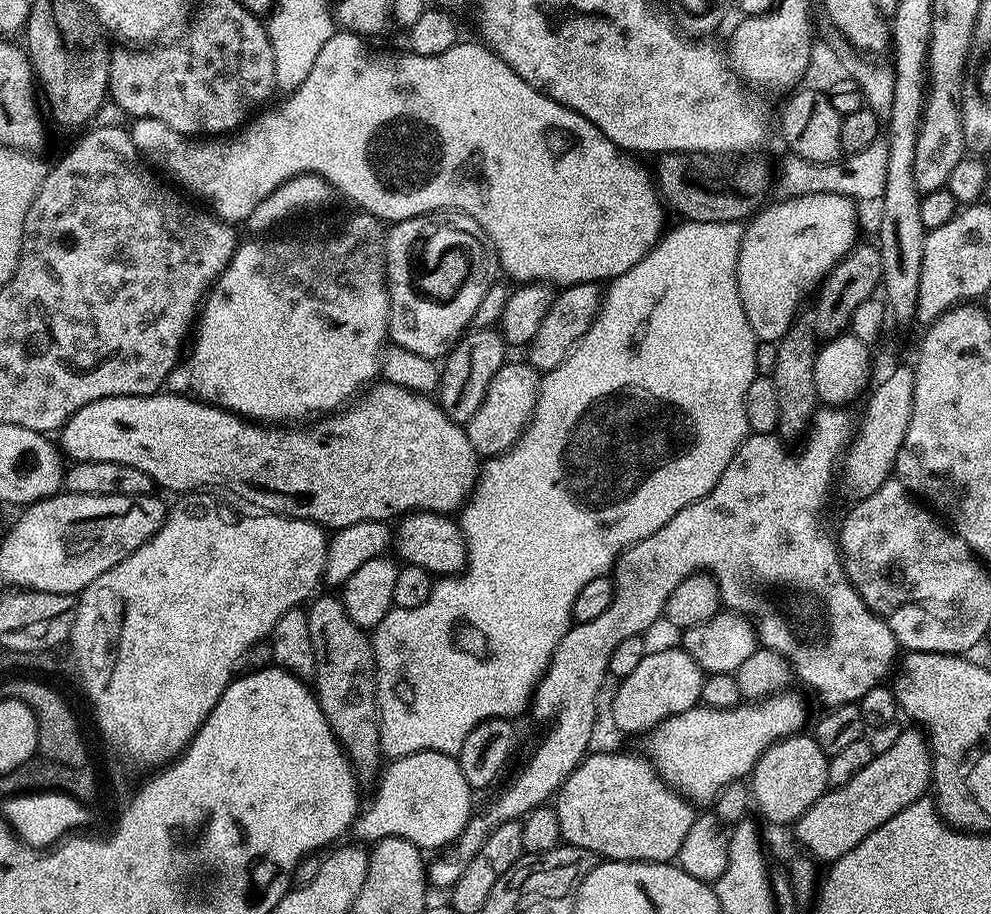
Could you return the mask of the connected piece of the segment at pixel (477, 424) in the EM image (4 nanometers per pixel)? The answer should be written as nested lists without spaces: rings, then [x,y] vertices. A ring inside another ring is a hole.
[[[505,362],[498,370],[498,374],[494,374],[494,378],[490,378],[486,398],[482,398],[482,406],[478,406],[474,418],[470,418],[470,422],[466,426],[470,446],[474,446],[477,457],[501,456],[514,447],[524,429],[527,428],[528,422],[532,418],[532,411],[536,408],[541,379],[541,373],[527,362],[521,362],[521,364]]]

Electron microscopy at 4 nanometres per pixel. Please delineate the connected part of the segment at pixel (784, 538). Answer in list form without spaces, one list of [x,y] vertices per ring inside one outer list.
[[[836,406],[817,407],[803,441],[804,449],[797,456],[788,452],[789,445],[779,435],[755,432],[745,436],[734,458],[730,458],[730,466],[726,466],[722,478],[718,478],[710,494],[678,510],[678,514],[674,514],[662,530],[631,544],[616,559],[616,593],[610,606],[606,606],[606,611],[599,618],[594,618],[594,622],[573,623],[562,642],[558,642],[544,677],[536,683],[530,713],[536,720],[552,720],[544,737],[537,742],[528,765],[518,769],[509,778],[508,785],[485,806],[484,812],[477,811],[464,832],[436,856],[440,857],[433,864],[431,861],[427,865],[427,883],[433,889],[453,888],[458,878],[462,878],[462,870],[470,866],[470,858],[482,850],[482,842],[486,842],[486,838],[490,838],[492,831],[502,826],[502,822],[520,820],[530,810],[547,805],[555,797],[564,780],[589,755],[588,743],[596,728],[596,699],[600,696],[604,680],[609,679],[608,663],[610,654],[614,654],[614,646],[625,638],[647,633],[647,628],[664,616],[670,594],[674,594],[674,590],[678,590],[680,583],[688,576],[707,574],[713,577],[720,591],[721,605],[751,620],[759,643],[786,657],[793,677],[801,680],[824,703],[825,709],[857,703],[866,690],[874,690],[874,686],[889,679],[898,660],[894,634],[890,626],[886,626],[886,622],[875,616],[866,602],[862,602],[846,574],[833,533],[831,536],[824,529],[823,508],[827,506],[828,495],[832,492],[832,475],[835,472],[837,475],[838,461],[854,435],[854,416],[852,420],[848,410]]]

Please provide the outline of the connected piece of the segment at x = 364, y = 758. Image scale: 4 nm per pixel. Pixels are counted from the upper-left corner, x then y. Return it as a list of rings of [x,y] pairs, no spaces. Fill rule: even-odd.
[[[339,595],[319,596],[306,608],[316,655],[316,701],[322,706],[322,714],[326,714],[326,722],[330,722],[330,730],[340,739],[353,772],[361,781],[368,780],[382,768],[380,707],[376,704],[376,660],[372,657],[372,642],[369,633],[348,617]]]

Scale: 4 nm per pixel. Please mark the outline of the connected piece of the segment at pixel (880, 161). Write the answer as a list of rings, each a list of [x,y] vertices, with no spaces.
[[[877,142],[866,146],[866,150],[845,155],[835,164],[815,164],[801,156],[789,155],[788,161],[778,168],[778,179],[775,181],[775,191],[780,191],[781,197],[805,196],[808,192],[818,194],[842,194],[850,196],[857,202],[863,200],[879,201],[884,195],[886,186],[886,162],[888,161],[888,145]]]

